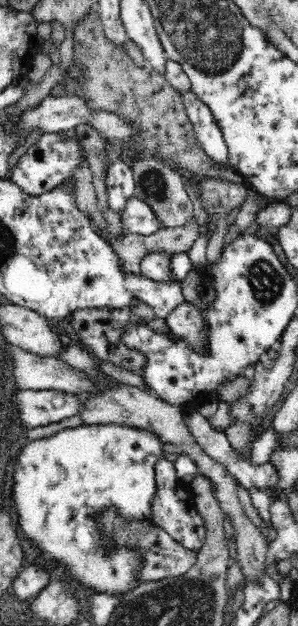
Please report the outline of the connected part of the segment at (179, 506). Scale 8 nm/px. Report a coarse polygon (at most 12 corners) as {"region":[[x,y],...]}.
{"region":[[173,457],[156,458],[150,519],[186,551],[207,528]]}

